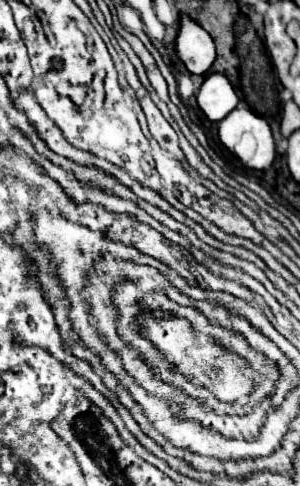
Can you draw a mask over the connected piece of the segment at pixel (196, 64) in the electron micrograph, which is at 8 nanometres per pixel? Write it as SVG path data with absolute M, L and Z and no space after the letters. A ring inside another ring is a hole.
M188 16L180 18L176 50L178 58L192 74L206 74L216 60L216 50L210 34Z

